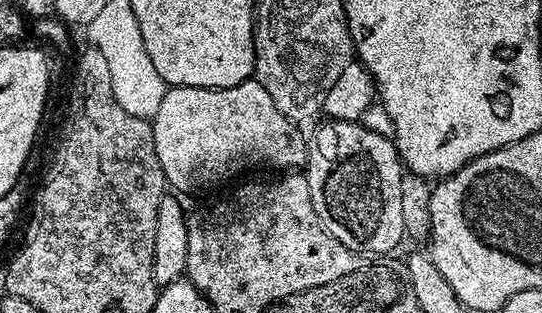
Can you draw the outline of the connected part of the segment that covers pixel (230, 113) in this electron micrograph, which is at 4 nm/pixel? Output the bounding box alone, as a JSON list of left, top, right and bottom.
[152,79,307,195]

